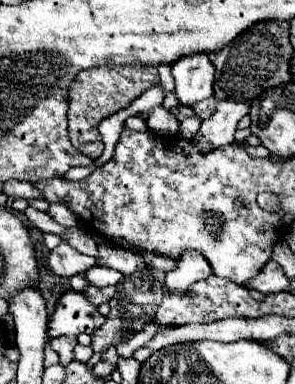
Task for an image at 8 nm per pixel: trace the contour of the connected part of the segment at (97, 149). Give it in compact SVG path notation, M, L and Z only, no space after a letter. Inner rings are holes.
M102 65L88 71L80 71L68 91L68 135L72 145L88 155L90 159L98 159L102 155L104 143L98 133L98 125L102 119L126 109L134 99L138 99L146 89L158 85L158 69L156 67L130 67L130 65Z

